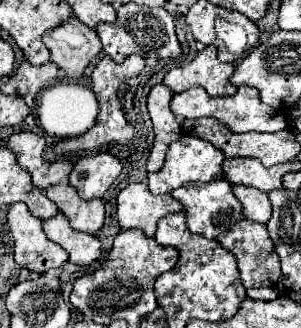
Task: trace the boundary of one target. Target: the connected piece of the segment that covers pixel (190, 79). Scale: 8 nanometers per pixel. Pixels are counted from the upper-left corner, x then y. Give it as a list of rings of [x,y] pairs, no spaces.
[[[207,46],[189,64],[171,68],[165,74],[163,84],[175,94],[201,86],[213,98],[231,96],[231,92],[237,92],[237,88],[229,82],[233,70],[235,70],[233,64],[219,62],[215,46]]]

